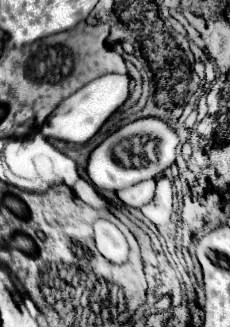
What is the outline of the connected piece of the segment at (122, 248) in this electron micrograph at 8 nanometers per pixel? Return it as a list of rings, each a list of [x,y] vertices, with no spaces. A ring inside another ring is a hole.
[[[98,220],[96,224],[98,226],[94,226],[94,242],[98,252],[114,264],[124,264],[124,260],[128,258],[128,244],[122,232],[108,220]]]

